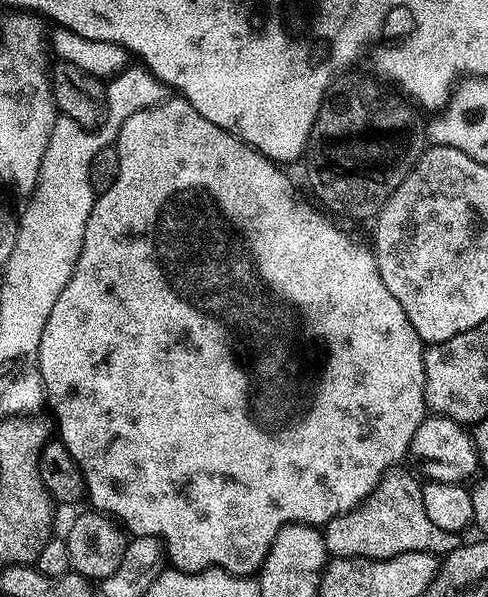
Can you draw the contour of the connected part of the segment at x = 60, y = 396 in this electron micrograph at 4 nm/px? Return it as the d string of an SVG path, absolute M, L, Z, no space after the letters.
M179 95L169 96L159 105L138 111L134 115L123 118L119 122L120 134L116 137L114 148L119 155L118 179L114 179L114 187L110 191L99 194L93 200L90 219L86 219L86 235L82 239L82 251L78 255L78 263L74 267L74 275L70 275L70 283L62 287L62 295L58 295L54 307L50 310L50 319L46 319L46 328L42 330L42 343L38 351L40 374L44 384L47 408L52 408L56 416L56 425L60 428L58 439L70 451L74 463L84 476L84 487L87 500L92 500L93 510L106 513L115 519L129 534L138 537L159 537L164 543L167 560L171 568L181 569L184 573L201 573L204 569L222 568L228 573L252 575L264 564L264 557L270 551L278 531L283 525L297 523L299 525L315 525L323 527L338 515L363 505L365 498L376 489L386 470L405 460L408 444L414 439L414 431L424 422L426 406L424 404L424 351L425 342L420 340L418 331L414 331L414 323L406 319L406 311L402 311L402 303L386 291L386 283L382 283L382 275L376 266L376 255L371 248L355 245L338 226L331 225L320 213L315 213L304 201L296 198L296 189L292 181L283 173L277 162L262 156L257 149L240 140L222 127L210 123L203 115L198 115L189 101Z

